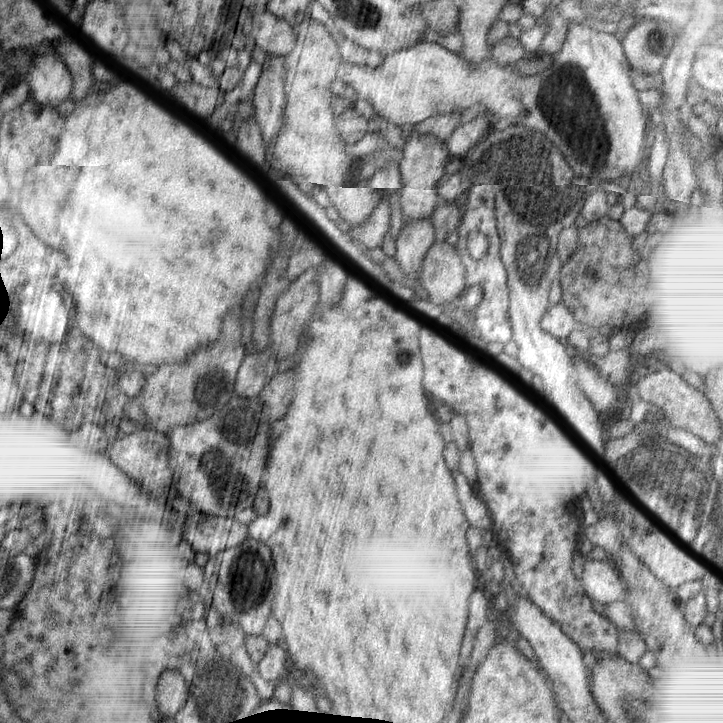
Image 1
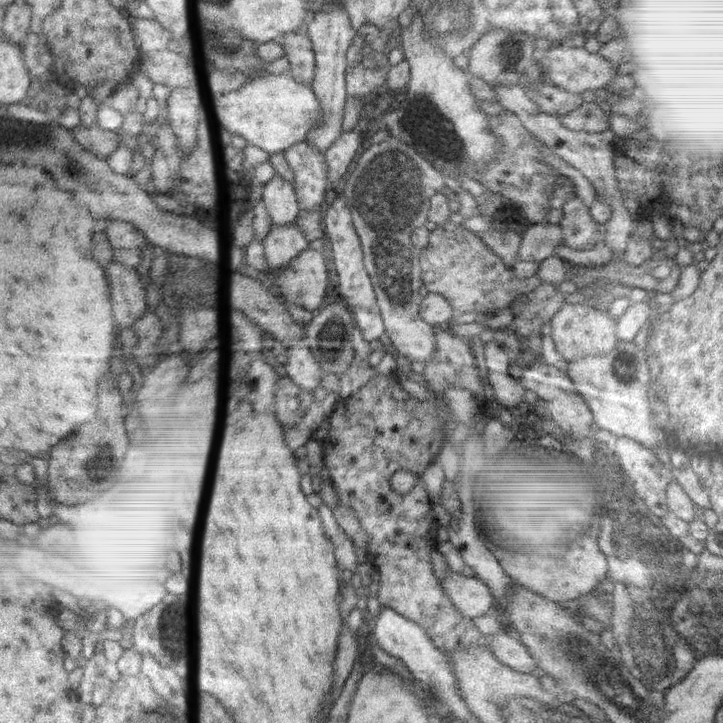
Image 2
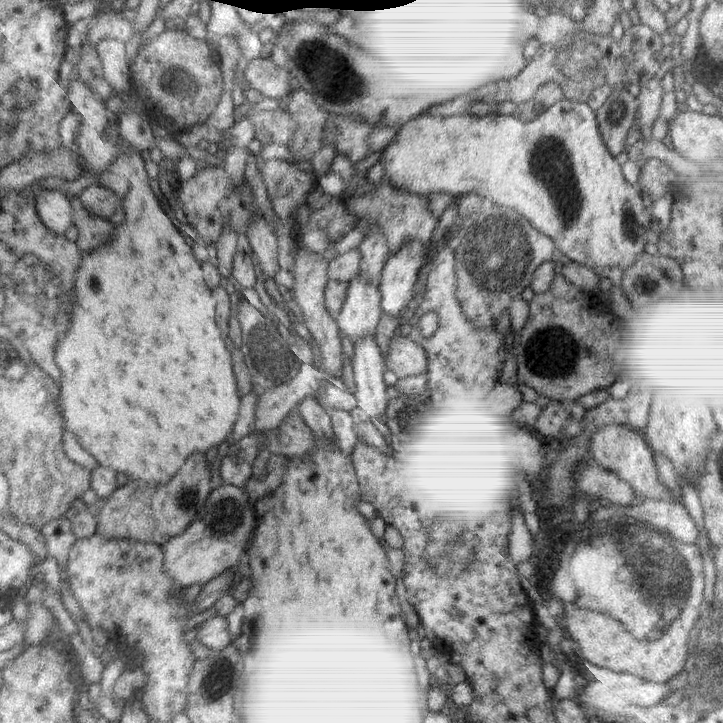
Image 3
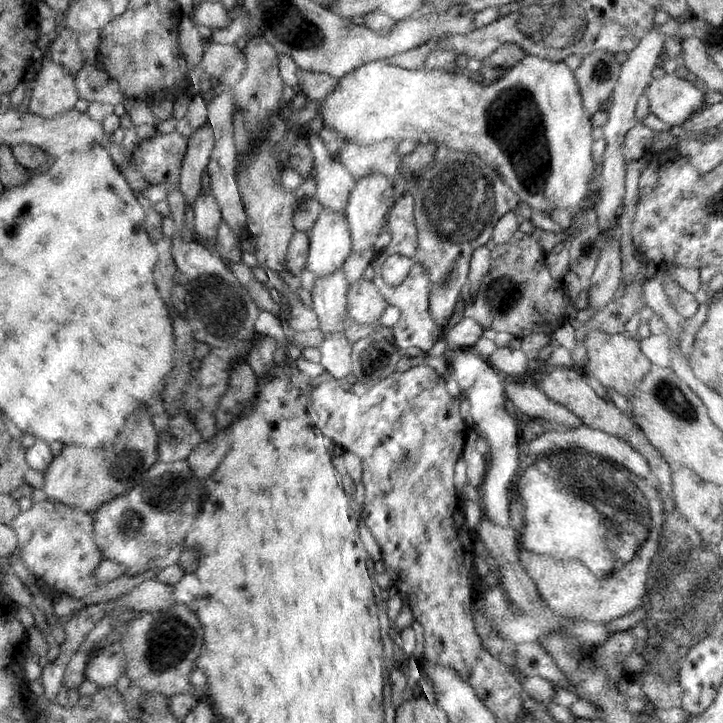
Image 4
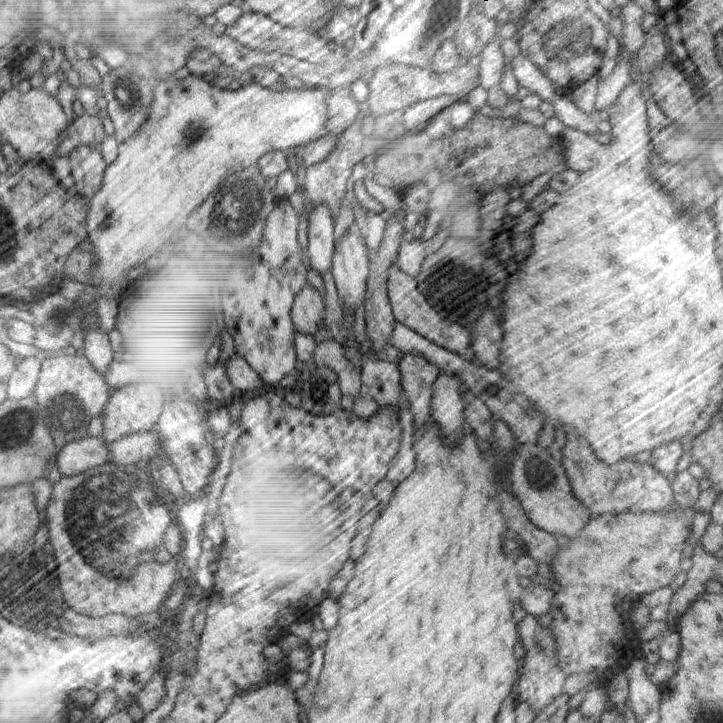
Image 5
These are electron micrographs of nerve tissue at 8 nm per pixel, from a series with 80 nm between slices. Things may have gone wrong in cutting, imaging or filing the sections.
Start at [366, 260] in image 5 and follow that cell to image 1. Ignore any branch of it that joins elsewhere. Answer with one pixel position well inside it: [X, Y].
[420, 198]

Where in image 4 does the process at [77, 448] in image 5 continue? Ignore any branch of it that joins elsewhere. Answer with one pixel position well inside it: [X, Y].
[619, 451]

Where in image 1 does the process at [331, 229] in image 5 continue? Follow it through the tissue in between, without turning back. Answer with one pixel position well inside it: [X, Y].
[423, 162]

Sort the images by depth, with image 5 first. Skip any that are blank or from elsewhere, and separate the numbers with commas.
5, 3, 4, 1, 2

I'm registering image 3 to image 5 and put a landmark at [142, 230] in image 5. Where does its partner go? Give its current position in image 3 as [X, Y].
[599, 248]

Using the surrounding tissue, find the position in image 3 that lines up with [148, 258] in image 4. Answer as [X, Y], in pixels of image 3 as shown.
[208, 311]

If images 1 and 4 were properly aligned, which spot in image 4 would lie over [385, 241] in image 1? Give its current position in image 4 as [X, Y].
[298, 277]

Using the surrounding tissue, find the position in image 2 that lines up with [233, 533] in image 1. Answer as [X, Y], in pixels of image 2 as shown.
[157, 591]

